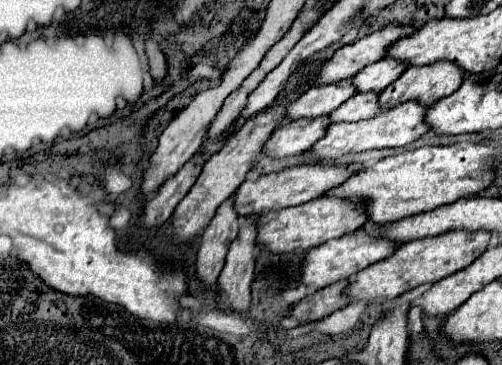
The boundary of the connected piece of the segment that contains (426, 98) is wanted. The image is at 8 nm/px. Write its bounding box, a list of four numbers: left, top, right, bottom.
[379,61,465,111]

